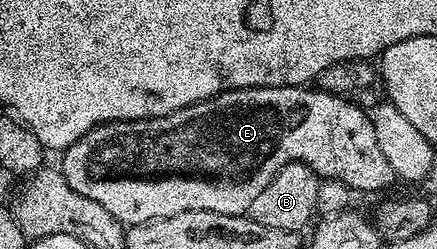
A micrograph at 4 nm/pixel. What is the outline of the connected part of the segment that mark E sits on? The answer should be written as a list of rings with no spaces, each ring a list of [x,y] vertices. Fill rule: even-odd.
[[[279,86],[278,88],[232,88],[226,92],[220,92],[218,96],[212,96],[209,100],[200,100],[186,108],[175,110],[166,116],[156,116],[150,120],[113,120],[109,124],[101,124],[92,128],[83,138],[79,138],[74,144],[64,149],[65,156],[59,163],[59,171],[65,175],[71,190],[84,194],[99,206],[103,206],[123,226],[145,224],[149,220],[159,218],[171,218],[171,214],[183,214],[187,210],[211,210],[215,214],[231,214],[232,216],[244,216],[249,211],[251,202],[263,194],[263,186],[275,178],[275,174],[281,169],[282,164],[306,164],[309,169],[316,172],[318,177],[327,180],[338,180],[347,187],[361,192],[377,192],[385,188],[389,183],[394,183],[395,177],[391,165],[387,163],[387,157],[383,155],[379,141],[375,138],[375,126],[370,113],[356,102],[350,102],[345,98],[338,98],[332,92],[323,92],[316,86]]]

